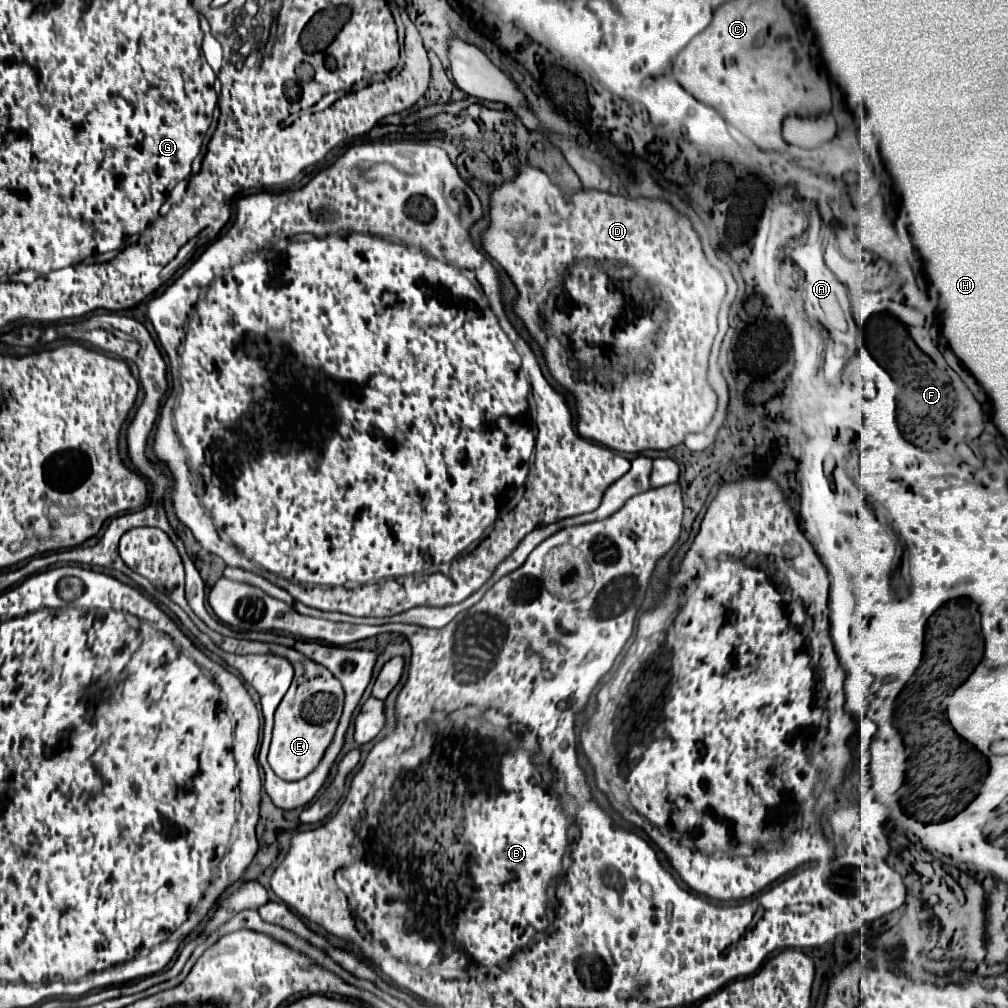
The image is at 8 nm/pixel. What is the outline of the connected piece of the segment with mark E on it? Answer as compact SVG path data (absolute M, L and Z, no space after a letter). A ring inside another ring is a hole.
M253 643L253 653L277 653L287 657L295 667L293 685L281 699L277 711L275 711L275 727L273 727L273 739L269 749L269 765L275 771L277 777L285 781L299 781L307 777L323 759L329 743L333 741L341 709L343 709L343 687L341 683L331 675L329 669L323 665L307 659L303 653L273 645L273 643Z

